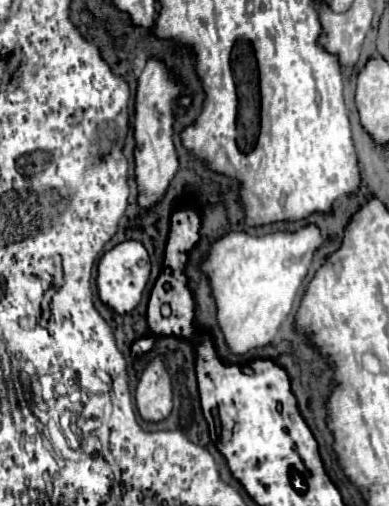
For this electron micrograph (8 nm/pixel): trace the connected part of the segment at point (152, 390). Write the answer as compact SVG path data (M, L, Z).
M156 356L142 372L136 388L136 406L144 420L160 422L168 418L172 410L172 380L164 356Z

